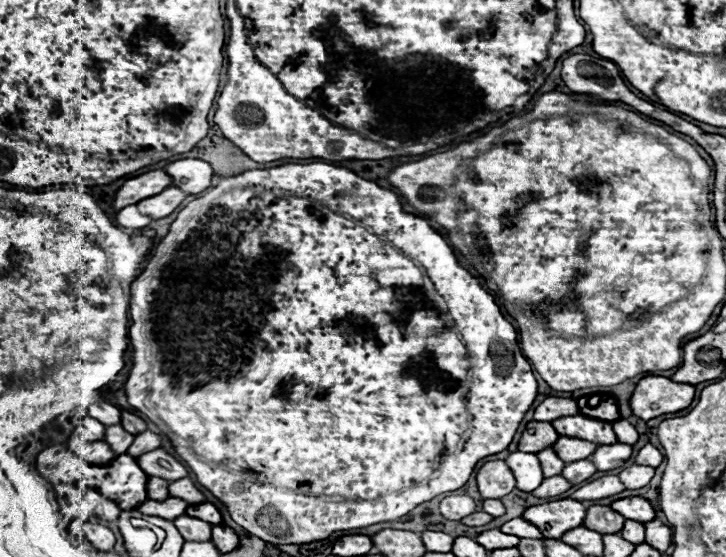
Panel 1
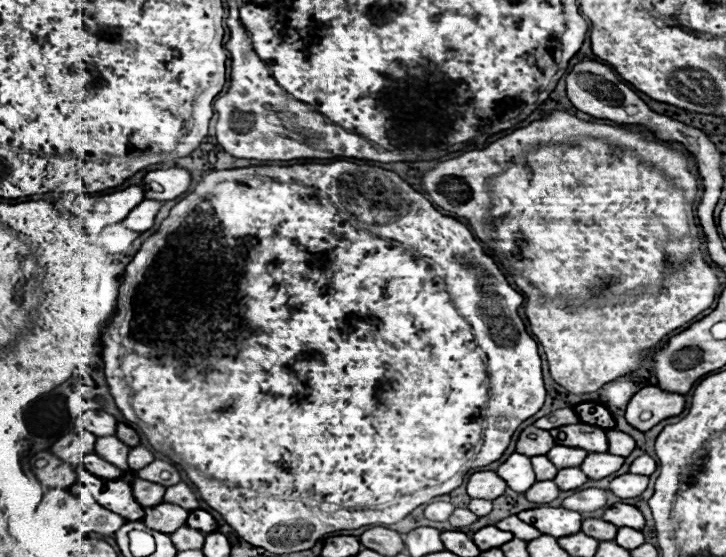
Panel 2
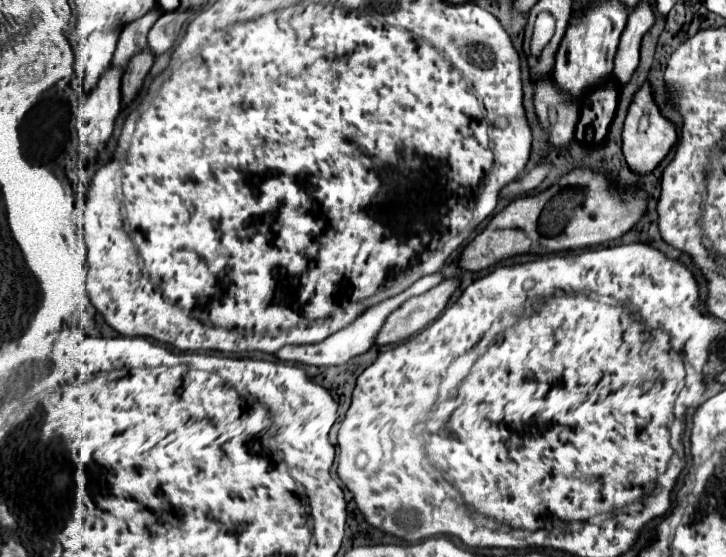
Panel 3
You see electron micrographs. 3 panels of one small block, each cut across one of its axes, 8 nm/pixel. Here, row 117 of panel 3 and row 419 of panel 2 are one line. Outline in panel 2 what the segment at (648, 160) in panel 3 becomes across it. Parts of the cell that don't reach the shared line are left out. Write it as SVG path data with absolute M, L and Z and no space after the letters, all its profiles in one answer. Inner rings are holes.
M644 386L632 396L626 408L626 420L636 430L646 432L664 418L678 416L682 410L684 410L682 394L666 392L658 386Z

